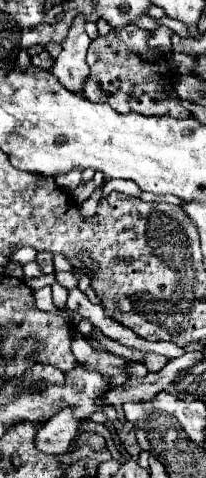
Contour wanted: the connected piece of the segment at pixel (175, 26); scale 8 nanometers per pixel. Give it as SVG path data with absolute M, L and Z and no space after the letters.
M164 16L164 18L160 18L158 22L160 22L160 25L162 26L168 26L170 30L174 30L174 32L181 37L189 37L188 28L182 22L176 22L176 20L172 20L172 18L168 18L168 16Z

